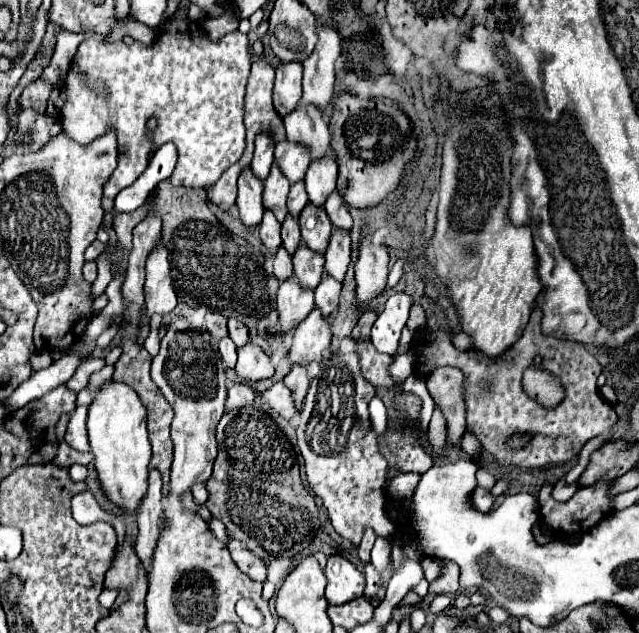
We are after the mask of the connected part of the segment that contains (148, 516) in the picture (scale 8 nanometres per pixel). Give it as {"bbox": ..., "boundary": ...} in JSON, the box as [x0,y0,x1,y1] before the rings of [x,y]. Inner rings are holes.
{"bbox":[137,470,163,568],"boundary":[[[159,470],[149,472],[149,492],[141,502],[139,512],[139,536],[137,536],[137,556],[145,568],[151,566],[151,556],[159,538],[159,520],[163,512],[163,496],[161,496],[161,474]]]}

